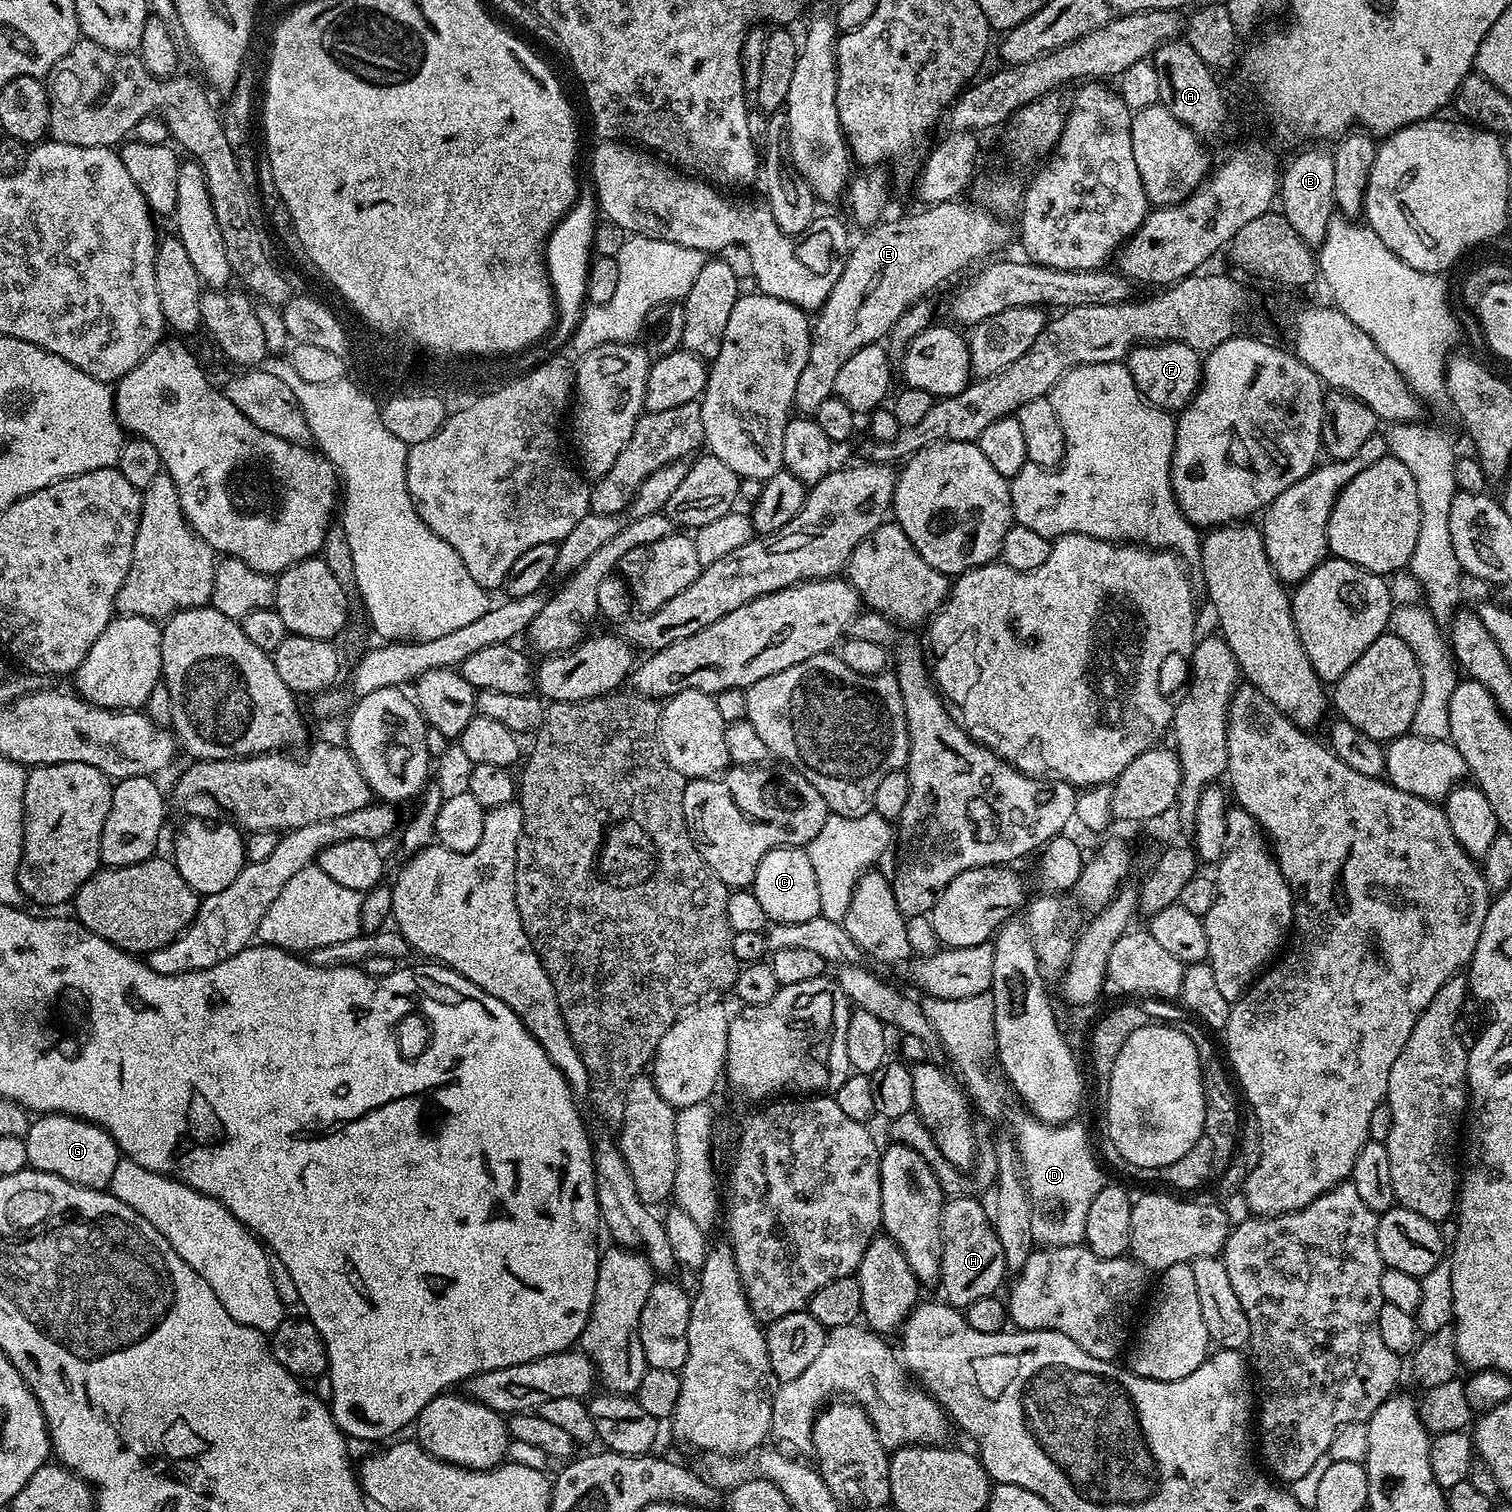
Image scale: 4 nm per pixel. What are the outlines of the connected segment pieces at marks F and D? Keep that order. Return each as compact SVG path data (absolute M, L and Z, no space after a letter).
M1176 340L1141 344L1133 348L1126 357L1126 367L1140 393L1165 412L1176 414L1187 408L1192 397L1200 389L1201 353L1194 351L1190 346L1179 344Z
M991 991L953 1000L924 996L922 1007L935 1039L940 1039L945 1054L956 1066L955 1071L962 1079L975 1111L984 1116L1001 1116L1012 1131L1010 1139L1016 1146L1016 1154L1024 1170L1024 1184L1028 1187L1033 1241L1046 1248L1084 1244L1086 1213L1090 1211L1090 1202L1094 1202L1098 1190L1104 1188L1106 1177L1100 1169L1102 1164L1097 1153L1092 1153L1088 1132L1080 1125L1081 1121L1043 1124L1018 1102L1012 1085L1004 1079L998 1067Z

